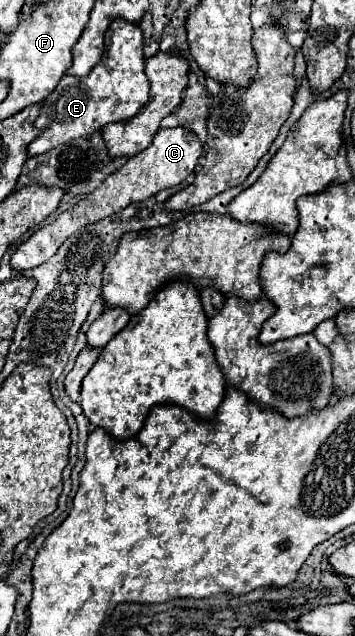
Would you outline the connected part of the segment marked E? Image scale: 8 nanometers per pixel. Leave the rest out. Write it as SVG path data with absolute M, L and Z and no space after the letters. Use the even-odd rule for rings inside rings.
M116 19L108 31L108 47L94 69L86 77L64 75L56 89L44 99L40 115L34 121L40 135L28 145L28 155L38 157L72 139L100 131L108 123L132 119L148 103L148 89L150 83L144 75L142 31L134 23Z

